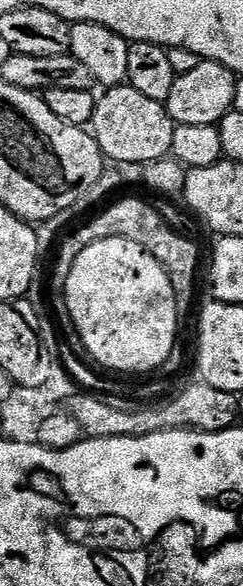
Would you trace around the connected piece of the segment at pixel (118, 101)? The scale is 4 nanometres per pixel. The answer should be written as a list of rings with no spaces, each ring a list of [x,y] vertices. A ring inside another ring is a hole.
[[[129,83],[107,88],[103,93],[106,94],[97,98],[98,106],[92,122],[92,132],[102,148],[103,158],[110,160],[111,157],[114,160],[111,162],[122,167],[143,167],[171,156],[175,124],[163,102],[140,95],[140,91],[133,89]]]

